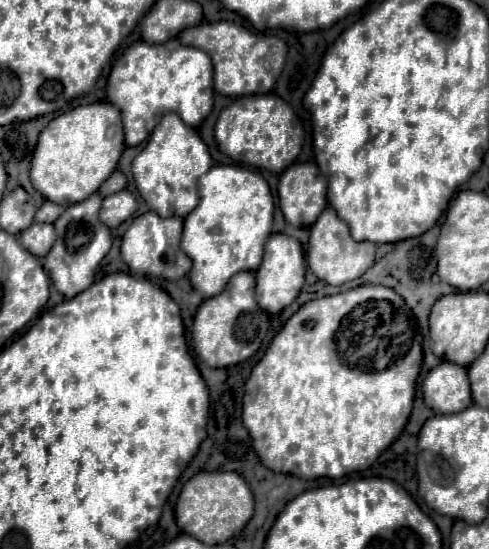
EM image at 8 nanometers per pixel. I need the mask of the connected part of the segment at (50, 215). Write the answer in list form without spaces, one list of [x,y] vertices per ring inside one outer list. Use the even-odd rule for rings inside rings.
[[[45,200],[43,206],[41,206],[41,208],[37,210],[37,214],[35,214],[35,222],[55,222],[57,216],[61,216],[63,210],[65,210],[63,206]]]

